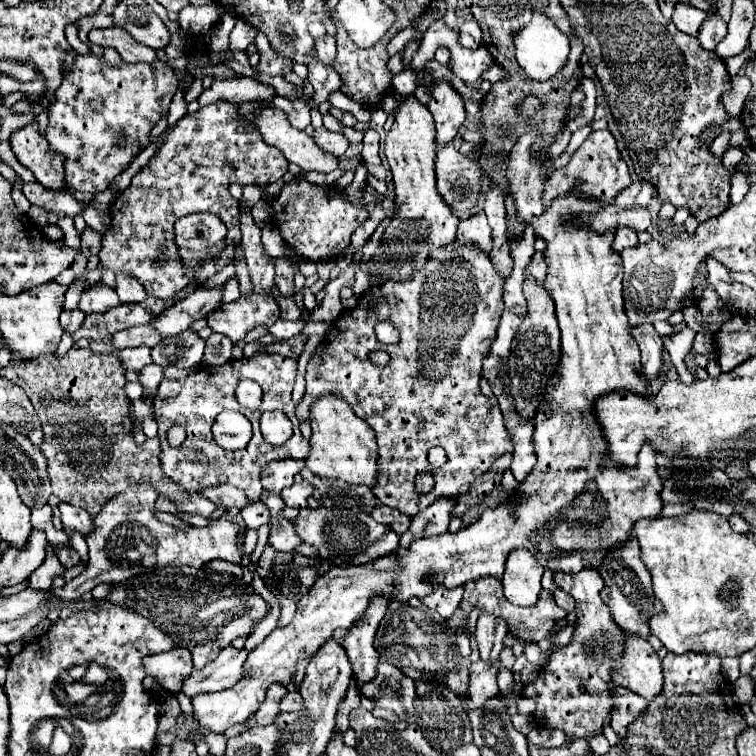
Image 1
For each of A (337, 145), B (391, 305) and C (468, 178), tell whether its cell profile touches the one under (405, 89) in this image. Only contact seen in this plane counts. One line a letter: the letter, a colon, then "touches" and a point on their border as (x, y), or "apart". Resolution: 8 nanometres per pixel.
A: apart
B: touches (444, 245)
C: touches (436, 183)

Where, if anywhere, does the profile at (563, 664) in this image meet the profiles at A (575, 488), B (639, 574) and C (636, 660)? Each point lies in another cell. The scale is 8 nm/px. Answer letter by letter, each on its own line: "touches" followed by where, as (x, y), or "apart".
A: touches (576, 571)
B: touches (607, 605)
C: touches (616, 663)

